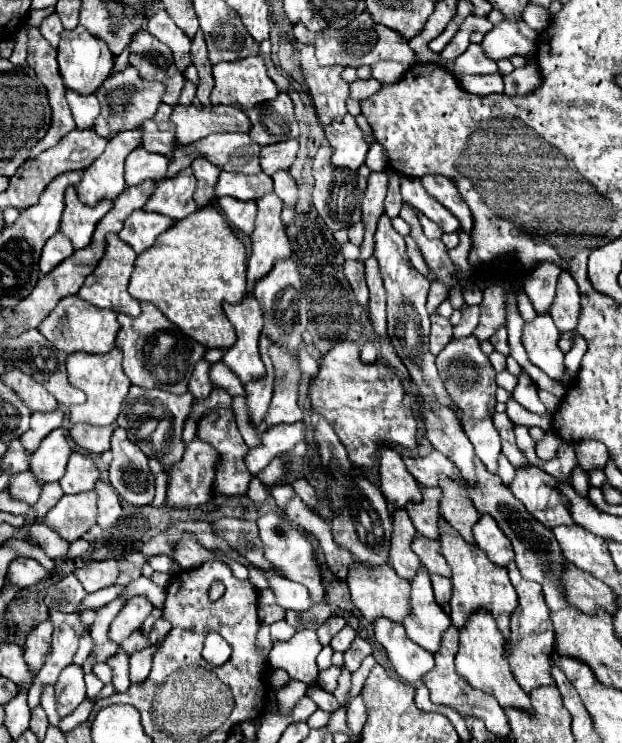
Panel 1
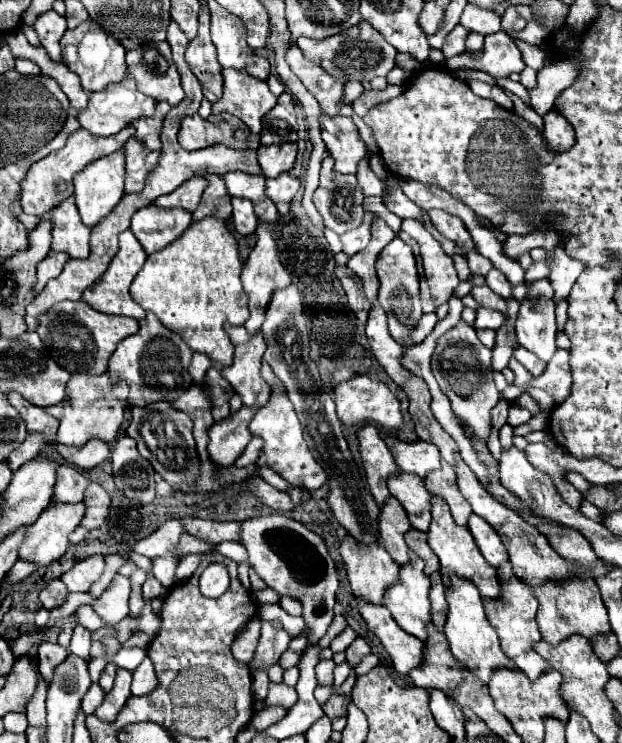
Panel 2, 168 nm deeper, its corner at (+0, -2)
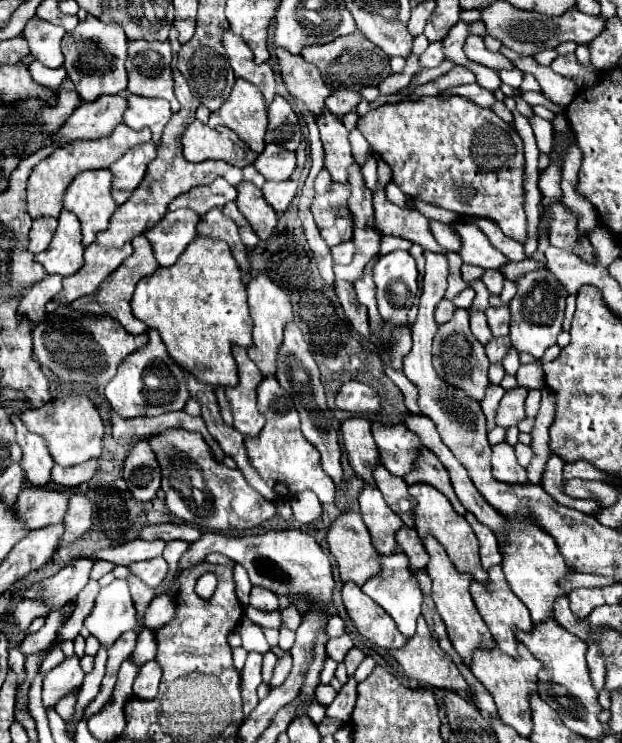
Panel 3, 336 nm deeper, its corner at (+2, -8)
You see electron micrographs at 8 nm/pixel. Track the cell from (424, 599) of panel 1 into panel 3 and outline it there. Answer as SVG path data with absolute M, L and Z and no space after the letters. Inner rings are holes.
M396 552L394 556L382 556L382 576L366 582L362 586L362 592L368 594L378 606L382 606L390 616L392 620L396 622L398 630L406 636L406 638L412 638L414 632L416 632L416 620L420 616L420 610L422 610L422 602L424 602L424 594L418 586L418 580L414 578L412 574L412 568L410 568L410 560L404 552Z

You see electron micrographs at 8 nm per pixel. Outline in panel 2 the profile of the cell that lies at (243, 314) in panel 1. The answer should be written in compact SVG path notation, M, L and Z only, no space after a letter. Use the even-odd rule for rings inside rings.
M226 324L224 330L234 344L234 364L222 368L222 376L242 398L244 406L260 410L268 404L270 398L270 386L260 378L260 364L266 342L262 334L256 334L256 338L248 336L244 326Z

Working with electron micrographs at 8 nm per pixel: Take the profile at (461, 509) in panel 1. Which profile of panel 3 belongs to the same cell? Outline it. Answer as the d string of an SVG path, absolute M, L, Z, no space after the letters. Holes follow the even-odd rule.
M430 450L428 452L422 452L422 460L418 460L418 468L414 472L410 472L410 476L404 476L404 480L412 486L412 484L430 484L434 486L436 490L440 490L448 500L450 504L454 506L454 510L464 516L466 514L466 508L458 502L456 494L454 494L454 488L452 488L452 482L450 482L450 476L446 472L446 468L442 466L442 462L438 460L438 456L434 456Z

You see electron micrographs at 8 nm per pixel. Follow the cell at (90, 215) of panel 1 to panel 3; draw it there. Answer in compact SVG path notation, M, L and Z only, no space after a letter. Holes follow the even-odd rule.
M62 210L50 246L44 252L36 254L36 260L48 274L70 276L84 266L82 254L84 246L80 240L80 222L72 212Z

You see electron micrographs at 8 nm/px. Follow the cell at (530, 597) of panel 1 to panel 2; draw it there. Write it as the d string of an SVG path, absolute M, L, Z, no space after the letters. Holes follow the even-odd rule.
M504 562L504 566L498 566L496 574L498 574L498 580L500 580L502 594L500 594L500 598L484 600L486 618L496 628L502 650L508 654L508 658L514 662L514 666L520 668L522 672L526 672L530 680L536 680L548 668L548 662L542 656L538 656L532 648L534 642L542 640L542 634L540 634L538 624L536 624L538 600L532 596L532 588L526 582L520 582L520 578L516 578L512 574L512 564L510 562Z

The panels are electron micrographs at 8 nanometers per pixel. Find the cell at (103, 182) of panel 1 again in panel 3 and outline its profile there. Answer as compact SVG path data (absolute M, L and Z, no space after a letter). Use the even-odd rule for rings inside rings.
M86 170L66 190L64 208L74 212L82 224L82 244L88 246L98 232L106 230L118 204L112 198L110 170Z

